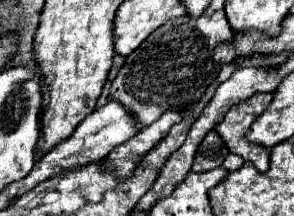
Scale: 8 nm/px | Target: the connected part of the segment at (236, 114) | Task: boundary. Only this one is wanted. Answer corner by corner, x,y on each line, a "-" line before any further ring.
254,93
250,99
234,105
226,113
224,121
216,127
216,133
224,139
230,153
236,153
244,161
254,163
254,167
260,173
268,171
270,149
256,145
256,143
250,143
246,139
246,133
248,133
250,125
268,109
272,97
274,97
274,93

